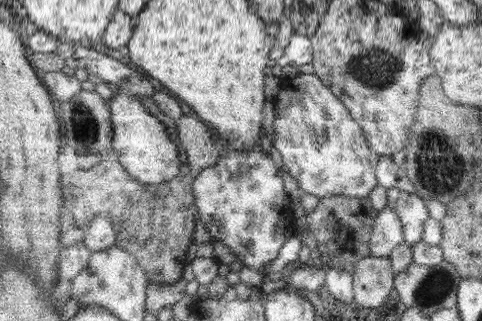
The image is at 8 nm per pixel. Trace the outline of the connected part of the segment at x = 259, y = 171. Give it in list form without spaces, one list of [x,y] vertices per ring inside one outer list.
[[[225,151],[219,163],[203,169],[194,179],[194,194],[198,202],[200,219],[211,237],[227,246],[244,266],[263,275],[263,268],[279,257],[288,240],[296,236],[297,221],[289,211],[289,195],[283,187],[283,176],[271,155],[261,151]]]

